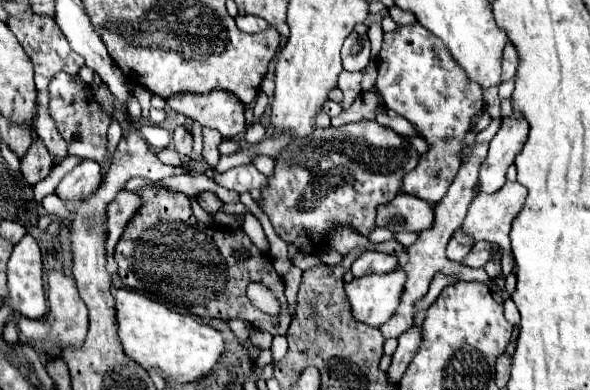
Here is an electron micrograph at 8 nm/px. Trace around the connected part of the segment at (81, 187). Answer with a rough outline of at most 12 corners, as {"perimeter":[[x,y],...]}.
{"perimeter":[[81,160],[57,186],[61,200],[99,188],[101,166]]}

